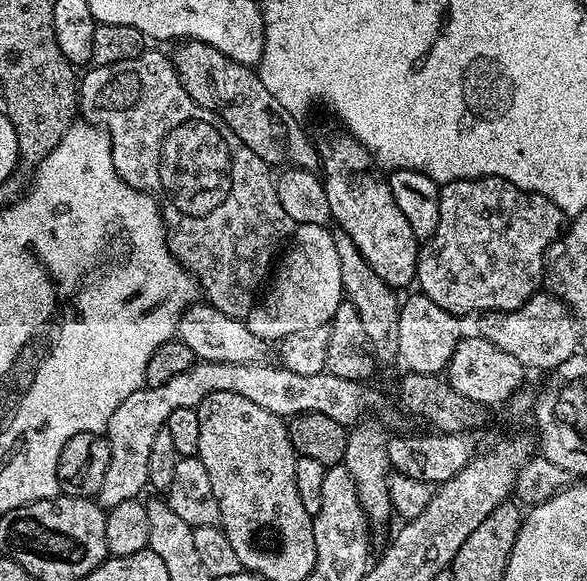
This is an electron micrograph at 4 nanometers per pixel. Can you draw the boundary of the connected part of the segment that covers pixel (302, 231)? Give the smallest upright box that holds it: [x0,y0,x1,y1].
[246,224,346,341]

